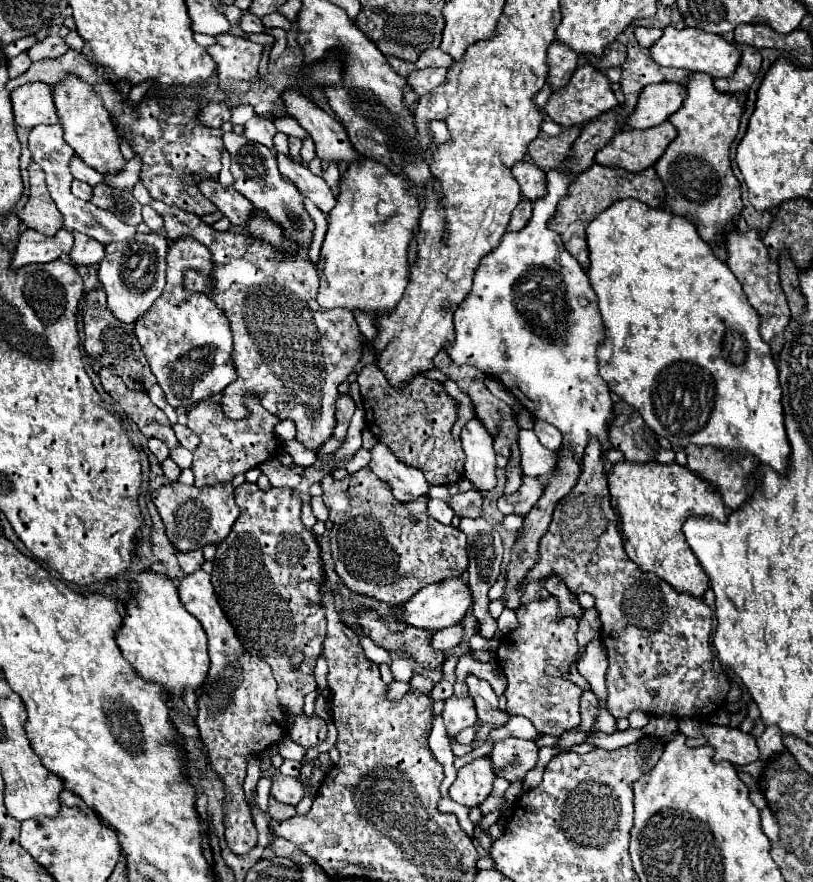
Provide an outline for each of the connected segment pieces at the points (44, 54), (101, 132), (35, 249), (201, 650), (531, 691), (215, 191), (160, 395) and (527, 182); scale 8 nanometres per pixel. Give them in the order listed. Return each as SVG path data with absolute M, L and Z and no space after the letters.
M48 35L42 41L38 41L32 49L28 49L28 55L32 61L40 61L40 59L48 59L48 57L60 57L66 51L68 51L68 45L64 43L62 37Z
M68 75L62 83L58 83L52 93L54 93L54 101L56 101L54 105L58 111L60 123L64 127L64 139L74 149L74 153L98 173L118 175L124 169L126 159L120 153L120 139L118 139L116 125L110 113L106 111L106 107L102 105L100 97L96 97L88 89L88 85L84 85L80 79L72 75Z
M26 229L20 233L14 257L12 257L12 269L20 269L28 263L50 263L60 257L66 257L74 245L72 233L66 229L60 229L54 237L46 237L34 229Z
M154 571L138 575L134 581L134 601L126 607L124 623L116 635L118 647L138 677L162 685L168 693L184 695L186 687L198 691L210 669L210 657L206 651L206 633L196 617L192 617L178 599L176 583L160 577Z
M552 595L528 605L520 605L516 615L520 621L518 629L508 633L496 651L498 663L508 679L508 713L530 719L540 735L562 735L580 725L578 701L582 689L568 681L570 667L578 659L578 619L560 617L560 603Z
M202 179L198 183L198 189L208 201L212 201L232 221L234 229L242 231L246 227L254 207L242 193L238 193L232 187L224 187L220 181L212 181L212 179Z
M158 383L148 391L148 395L150 395L152 403L154 403L156 407L160 407L160 409L168 415L170 423L176 423L176 421L178 421L178 415L176 415L176 411L174 411L174 407L172 407L172 405L168 405L168 401L166 401L166 397L164 397L164 391L160 389L160 385L158 385Z
M520 161L512 167L512 175L518 181L522 195L530 201L540 199L546 193L546 183L544 183L544 171L536 167L530 161Z

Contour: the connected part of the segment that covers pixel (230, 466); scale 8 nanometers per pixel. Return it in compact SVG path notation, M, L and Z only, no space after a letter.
M246 395L244 405L248 409L248 415L244 419L228 419L224 415L222 403L216 397L208 397L204 401L198 401L190 413L188 413L188 427L200 437L200 445L192 451L194 463L194 485L206 487L216 483L230 483L236 475L246 473L246 469L258 467L260 463L268 461L270 457L278 457L282 453L282 443L274 433L274 427L280 423L280 419L260 405L260 397Z

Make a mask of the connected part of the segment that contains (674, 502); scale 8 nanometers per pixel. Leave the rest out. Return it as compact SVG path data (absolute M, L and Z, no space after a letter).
M616 463L612 473L608 473L608 487L622 521L628 557L642 571L656 573L676 591L692 593L692 597L700 599L708 591L708 577L694 559L694 553L690 553L682 525L688 517L712 517L716 521L728 521L728 511L720 495L712 493L704 479L678 463Z

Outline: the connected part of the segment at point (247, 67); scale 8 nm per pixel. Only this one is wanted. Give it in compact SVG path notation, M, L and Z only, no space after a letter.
M230 33L216 35L216 43L208 47L208 53L216 61L218 85L224 93L248 93L258 81L258 63L262 59L264 45L256 45L248 39L234 37Z

